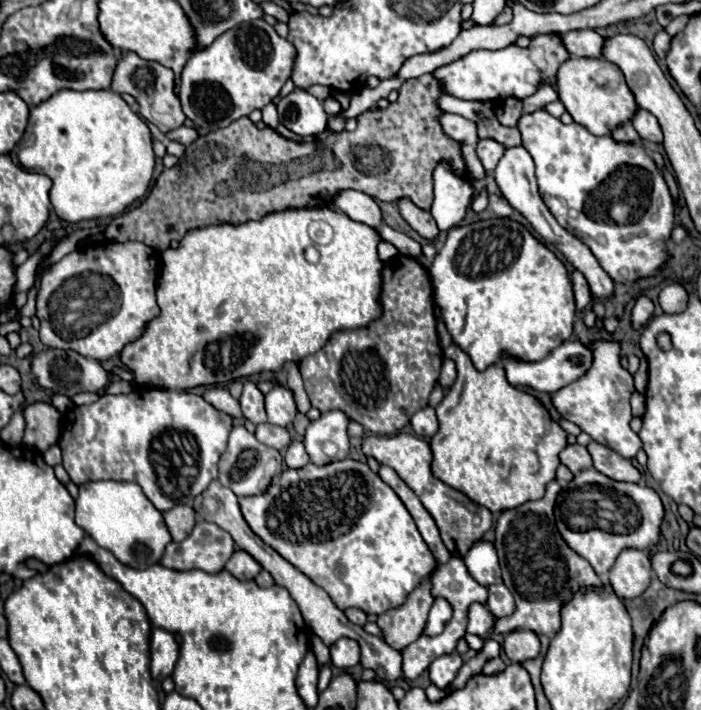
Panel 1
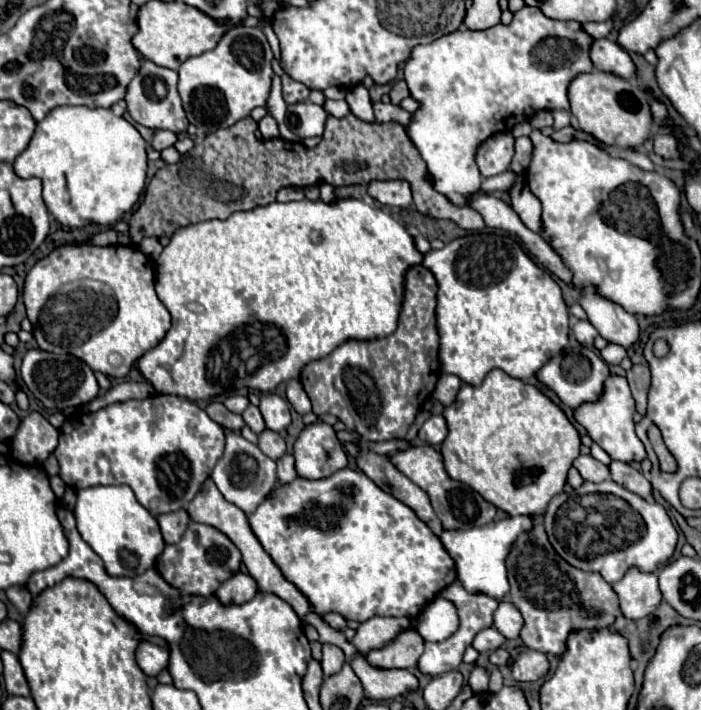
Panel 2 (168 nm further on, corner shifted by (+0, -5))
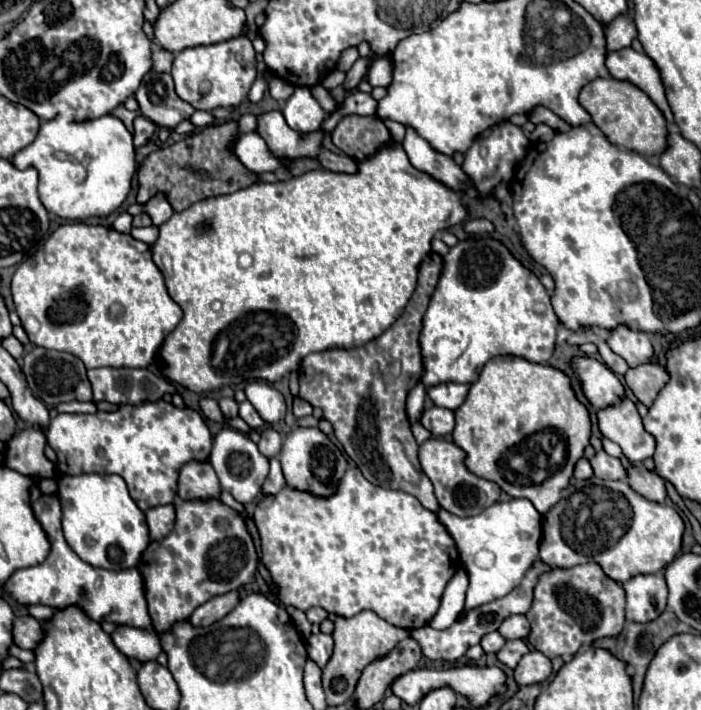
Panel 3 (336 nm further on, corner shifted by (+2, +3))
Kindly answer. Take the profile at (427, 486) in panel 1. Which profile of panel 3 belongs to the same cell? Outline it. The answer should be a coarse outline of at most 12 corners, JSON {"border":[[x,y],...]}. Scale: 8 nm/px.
{"border":[[442,438],[420,446],[438,504],[476,516],[500,486],[472,474],[466,452]]}

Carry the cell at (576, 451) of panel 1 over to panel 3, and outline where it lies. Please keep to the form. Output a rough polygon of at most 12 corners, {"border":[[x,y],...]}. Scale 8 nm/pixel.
{"border":[[604,450],[594,456],[594,474],[602,480],[626,480],[620,458]]}

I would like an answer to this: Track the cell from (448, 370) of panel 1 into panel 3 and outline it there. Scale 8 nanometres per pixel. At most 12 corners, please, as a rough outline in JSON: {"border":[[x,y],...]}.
{"border":[[444,382],[428,388],[436,406],[456,410],[468,384]]}

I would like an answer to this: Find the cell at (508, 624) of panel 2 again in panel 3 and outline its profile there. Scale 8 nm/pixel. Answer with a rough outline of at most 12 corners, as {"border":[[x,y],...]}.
{"border":[[510,616],[502,622],[500,634],[506,640],[530,634],[526,616]]}

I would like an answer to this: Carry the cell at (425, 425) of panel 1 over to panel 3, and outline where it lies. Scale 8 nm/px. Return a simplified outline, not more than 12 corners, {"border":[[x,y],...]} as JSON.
{"border":[[434,406],[422,414],[432,436],[454,430],[454,412]]}

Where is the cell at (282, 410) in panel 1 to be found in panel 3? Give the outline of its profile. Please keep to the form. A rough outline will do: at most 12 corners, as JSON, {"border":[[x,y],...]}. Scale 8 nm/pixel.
{"border":[[264,380],[244,388],[264,422],[280,422],[284,396]]}

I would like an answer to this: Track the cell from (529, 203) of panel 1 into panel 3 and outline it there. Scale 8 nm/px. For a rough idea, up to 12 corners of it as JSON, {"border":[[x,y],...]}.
{"border":[[626,326],[610,332],[608,346],[630,368],[654,356],[650,338]]}

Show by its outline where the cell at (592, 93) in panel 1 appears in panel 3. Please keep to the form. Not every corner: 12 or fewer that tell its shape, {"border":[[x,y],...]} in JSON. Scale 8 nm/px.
{"border":[[598,78],[580,104],[612,144],[666,150],[666,120],[634,84]]}

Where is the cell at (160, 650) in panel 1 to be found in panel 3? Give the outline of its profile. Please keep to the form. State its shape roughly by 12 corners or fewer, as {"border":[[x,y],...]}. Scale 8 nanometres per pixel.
{"border":[[118,626],[110,638],[124,656],[156,660],[158,636],[146,628]]}

